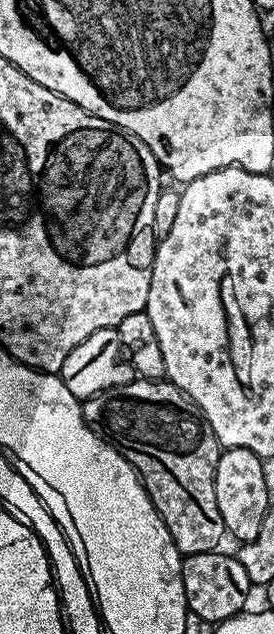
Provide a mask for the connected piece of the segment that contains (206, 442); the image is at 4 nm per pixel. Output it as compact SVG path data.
M137 377L131 383L83 400L82 406L85 425L122 457L126 457L140 476L154 509L158 509L158 517L166 521L170 542L178 545L181 556L217 550L220 542L226 539L222 513L218 513L218 497L214 497L214 477L222 448L192 400L164 379Z

